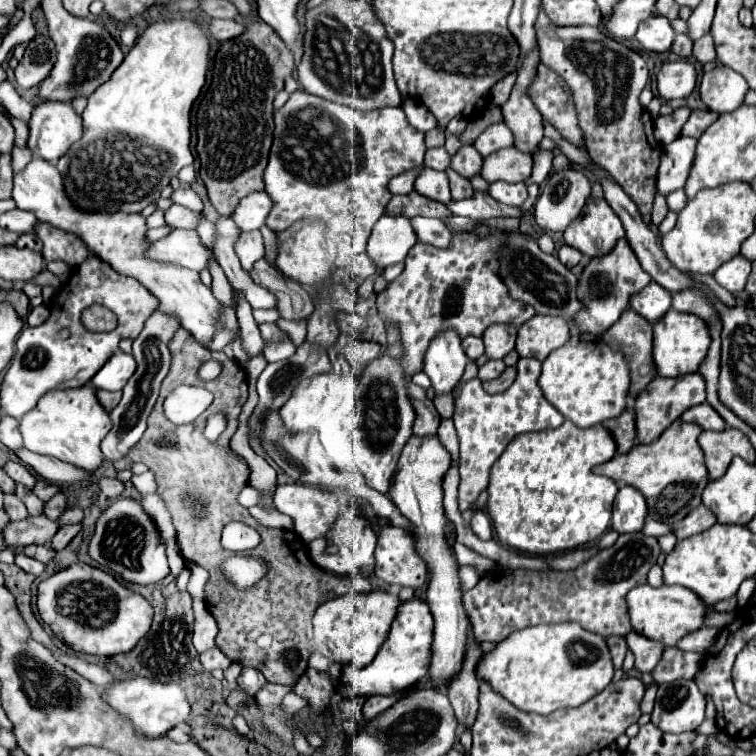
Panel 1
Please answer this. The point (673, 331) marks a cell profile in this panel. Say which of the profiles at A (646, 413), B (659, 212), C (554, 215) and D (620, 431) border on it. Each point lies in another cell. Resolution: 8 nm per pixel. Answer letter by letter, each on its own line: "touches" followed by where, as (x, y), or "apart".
A: touches (687, 374)
B: apart
C: apart
D: apart

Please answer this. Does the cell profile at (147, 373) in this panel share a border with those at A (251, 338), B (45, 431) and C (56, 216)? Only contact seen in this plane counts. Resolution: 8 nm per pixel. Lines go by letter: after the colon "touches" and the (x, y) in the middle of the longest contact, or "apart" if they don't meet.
A: apart
B: touches (105, 435)
C: touches (172, 314)

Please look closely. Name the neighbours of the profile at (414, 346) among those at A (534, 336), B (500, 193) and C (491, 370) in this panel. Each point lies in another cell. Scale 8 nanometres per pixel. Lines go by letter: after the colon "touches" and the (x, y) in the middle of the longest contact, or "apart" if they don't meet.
A: touches (526, 321)
B: apart
C: apart

